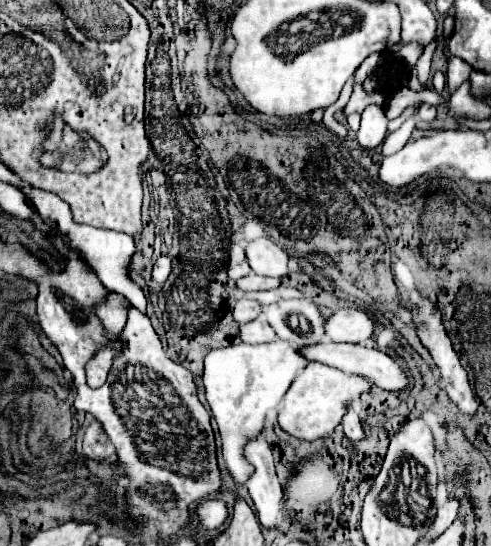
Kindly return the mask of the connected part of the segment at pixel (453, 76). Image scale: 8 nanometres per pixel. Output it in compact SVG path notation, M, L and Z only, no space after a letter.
M450 55L450 63L448 63L448 73L446 73L446 87L448 87L448 93L452 95L456 91L456 87L468 79L472 67L456 57Z

